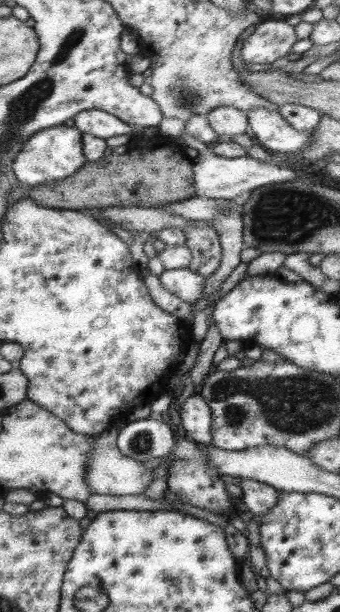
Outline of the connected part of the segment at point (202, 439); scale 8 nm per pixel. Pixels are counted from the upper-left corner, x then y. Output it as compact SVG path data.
M192 394L182 402L176 420L190 440L200 446L211 446L211 411L199 394Z

